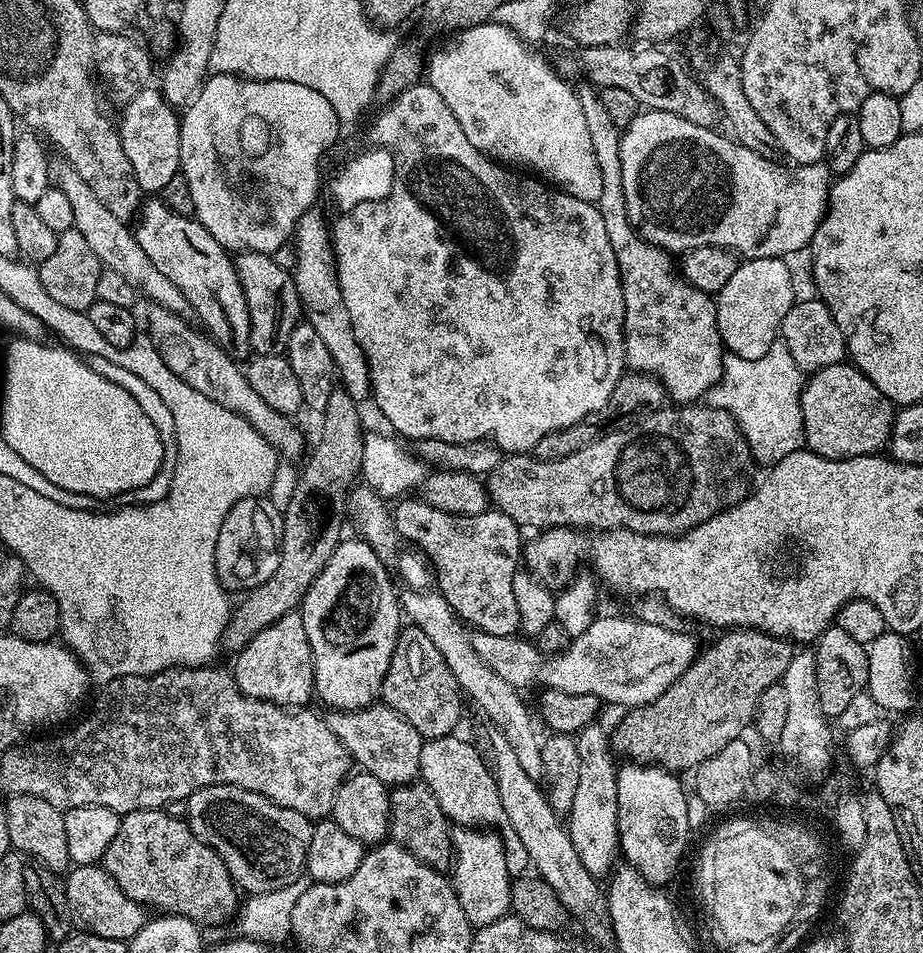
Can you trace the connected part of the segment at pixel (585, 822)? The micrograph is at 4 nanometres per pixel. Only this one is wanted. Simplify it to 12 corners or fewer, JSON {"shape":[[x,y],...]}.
{"shape":[[600,722],[575,733],[566,827],[604,878],[620,852],[618,760]]}

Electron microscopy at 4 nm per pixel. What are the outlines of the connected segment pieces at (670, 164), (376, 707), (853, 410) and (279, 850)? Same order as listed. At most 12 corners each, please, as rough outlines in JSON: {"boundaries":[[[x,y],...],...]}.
{"boundaries":[[[641,111],[620,133],[626,214],[669,254],[811,245],[823,163],[762,158]],[[373,702],[332,710],[330,730],[389,786],[420,775],[424,737]],[[851,363],[811,373],[804,444],[822,458],[874,456],[892,401]],[[233,784],[188,796],[237,889],[305,875],[309,817]]]}

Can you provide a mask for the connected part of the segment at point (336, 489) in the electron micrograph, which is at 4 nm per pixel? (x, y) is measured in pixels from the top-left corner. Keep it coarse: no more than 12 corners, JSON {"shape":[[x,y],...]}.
{"shape":[[337,386],[283,505],[280,565],[237,603],[226,644],[300,607],[340,545],[366,427]]}

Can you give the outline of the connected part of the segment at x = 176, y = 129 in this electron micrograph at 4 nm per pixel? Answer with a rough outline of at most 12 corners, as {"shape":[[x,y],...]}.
{"shape":[[159,87],[118,116],[141,193],[180,172],[181,117]]}

